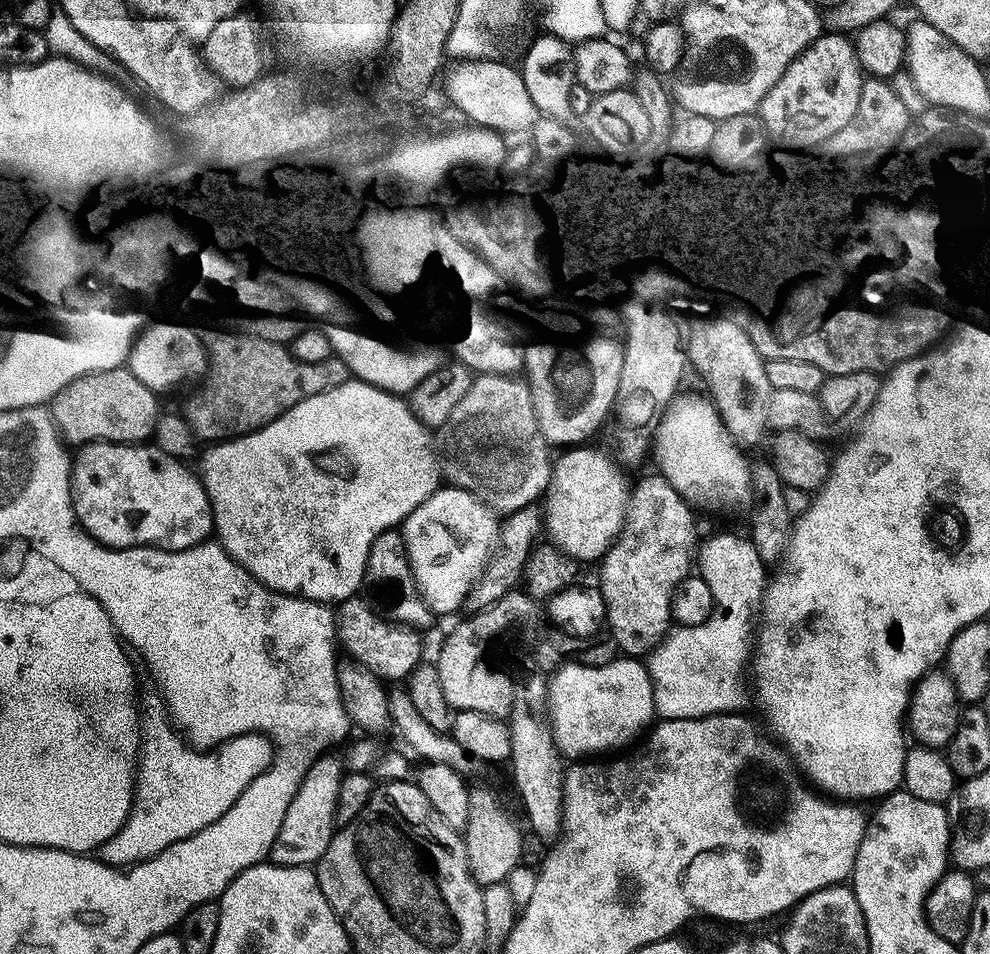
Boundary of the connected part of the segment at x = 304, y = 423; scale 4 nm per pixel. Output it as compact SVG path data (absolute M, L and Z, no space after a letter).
M349 378L342 386L334 386L334 390L326 390L326 394L314 394L314 398L306 398L306 402L298 402L298 406L294 406L290 410L286 410L286 414L282 414L274 422L270 422L264 428L260 428L257 432L251 432L245 436L235 436L233 440L219 441L207 449L208 453L204 456L204 461L198 467L199 475L204 482L204 489L208 495L208 501L212 507L212 526L214 529L214 536L218 543L227 550L228 553L234 557L239 564L244 567L250 575L258 582L262 582L267 588L272 588L275 592L285 592L287 595L302 596L306 599L319 600L327 605L335 605L342 600L348 600L354 595L357 595L361 590L360 584L365 583L364 571L366 570L366 558L370 554L370 546L374 546L374 538L378 538L378 534L382 534L386 530L396 528L403 525L404 520L412 511L426 502L431 495L435 494L436 490L442 484L442 460L438 455L438 448L432 445L433 433L422 422L418 422L418 418L414 418L414 414L408 409L407 403L399 395L391 392L383 392L381 388L376 388L373 384L368 384L365 380L357 380Z

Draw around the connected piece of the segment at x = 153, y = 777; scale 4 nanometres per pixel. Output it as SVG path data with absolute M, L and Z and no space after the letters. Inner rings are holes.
M141 683L138 688L140 713L140 751L138 767L134 777L132 809L124 823L104 844L98 848L99 859L113 868L126 868L156 857L172 844L209 827L235 804L235 800L255 779L263 777L264 771L272 765L274 751L271 740L263 732L242 733L232 736L211 750L197 750L174 727L168 714L168 705L160 695L157 685Z

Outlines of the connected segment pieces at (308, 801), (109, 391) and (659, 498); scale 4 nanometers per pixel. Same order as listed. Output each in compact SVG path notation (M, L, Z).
M325 754L318 756L306 770L294 798L286 806L278 838L273 841L270 851L271 863L281 868L306 868L315 865L326 854L332 841L334 821L336 819L336 799L340 789L342 760L339 755Z
M126 366L86 374L50 402L52 420L65 445L139 444L151 441L162 415L161 401Z
M659 474L644 476L632 485L624 525L608 553L602 558L598 587L607 608L606 628L612 632L617 649L628 658L644 658L668 635L673 623L671 598L675 588L694 568L698 556L698 535L693 509L680 497L678 490Z

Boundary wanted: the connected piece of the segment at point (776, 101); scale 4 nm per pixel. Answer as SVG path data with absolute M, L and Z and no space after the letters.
M821 34L807 50L796 55L794 62L786 66L782 78L778 78L774 86L770 86L758 109L760 121L764 123L769 137L784 148L808 152L819 144L827 145L839 134L842 126L846 126L846 122L854 118L854 110L858 110L858 94L864 82L865 77L860 71L859 62L856 61L855 43L844 34Z

